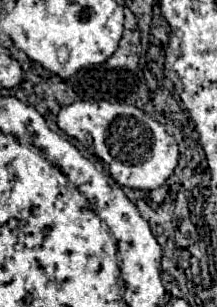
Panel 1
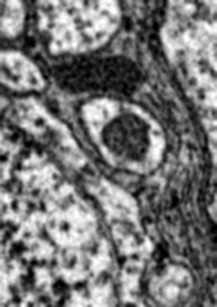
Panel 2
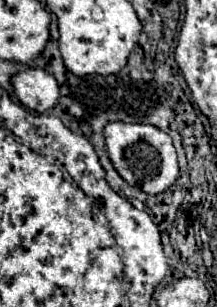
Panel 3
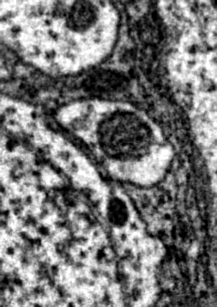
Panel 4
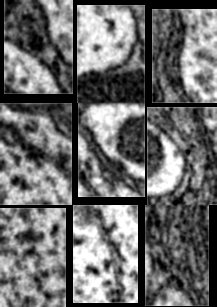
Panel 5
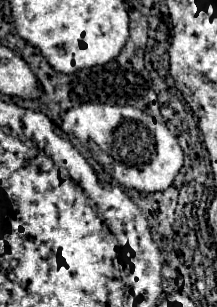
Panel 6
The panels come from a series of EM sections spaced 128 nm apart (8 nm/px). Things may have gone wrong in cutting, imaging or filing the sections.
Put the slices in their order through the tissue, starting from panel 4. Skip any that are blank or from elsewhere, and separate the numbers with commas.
4, 1, 6, 5, 2, 3

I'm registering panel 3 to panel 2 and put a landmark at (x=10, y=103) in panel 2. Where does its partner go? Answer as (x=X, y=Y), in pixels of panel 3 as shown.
(x=24, y=119)

